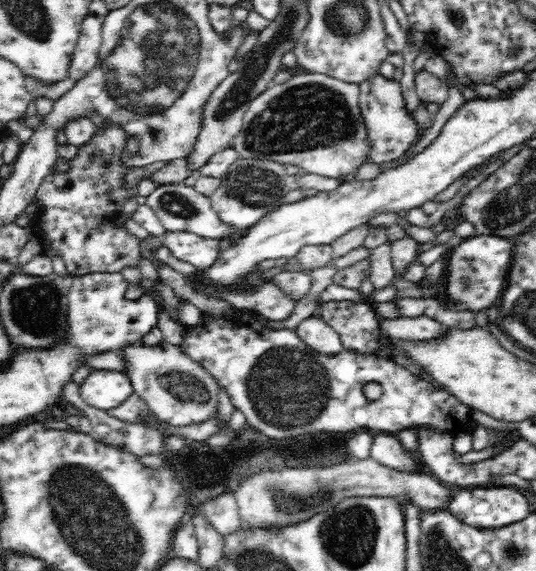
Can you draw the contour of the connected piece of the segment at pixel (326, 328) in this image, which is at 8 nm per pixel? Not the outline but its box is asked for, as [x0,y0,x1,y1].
[296,312,343,355]

